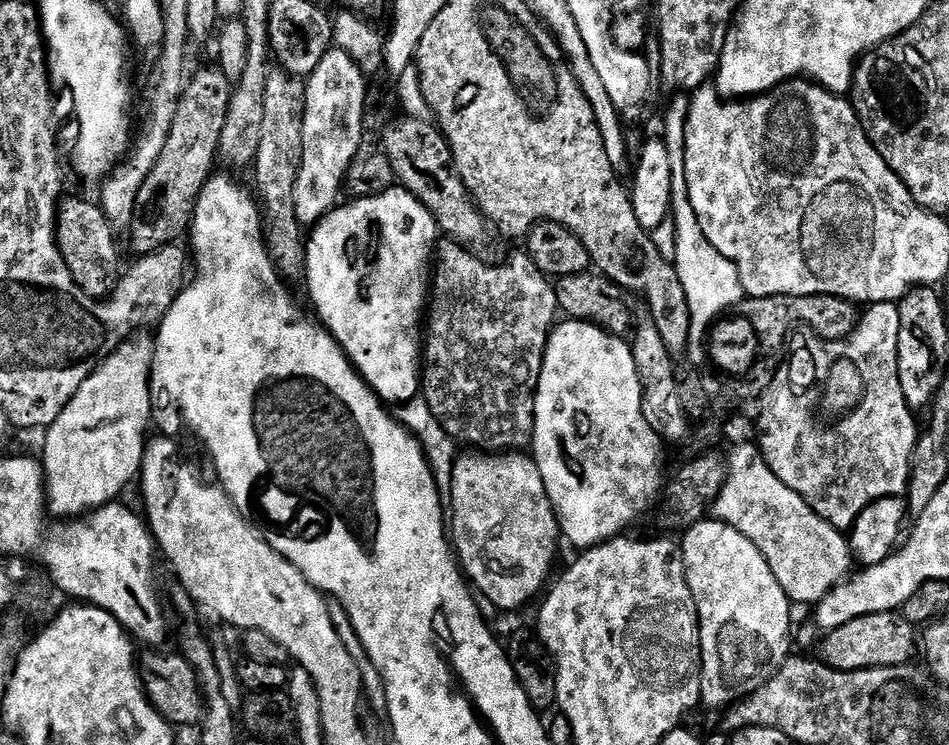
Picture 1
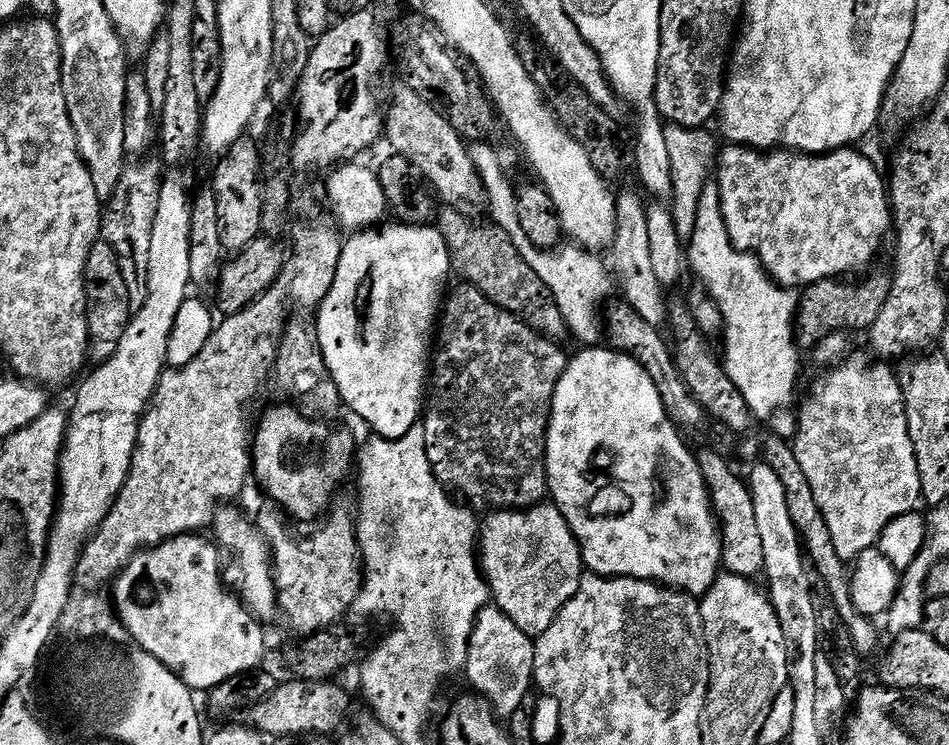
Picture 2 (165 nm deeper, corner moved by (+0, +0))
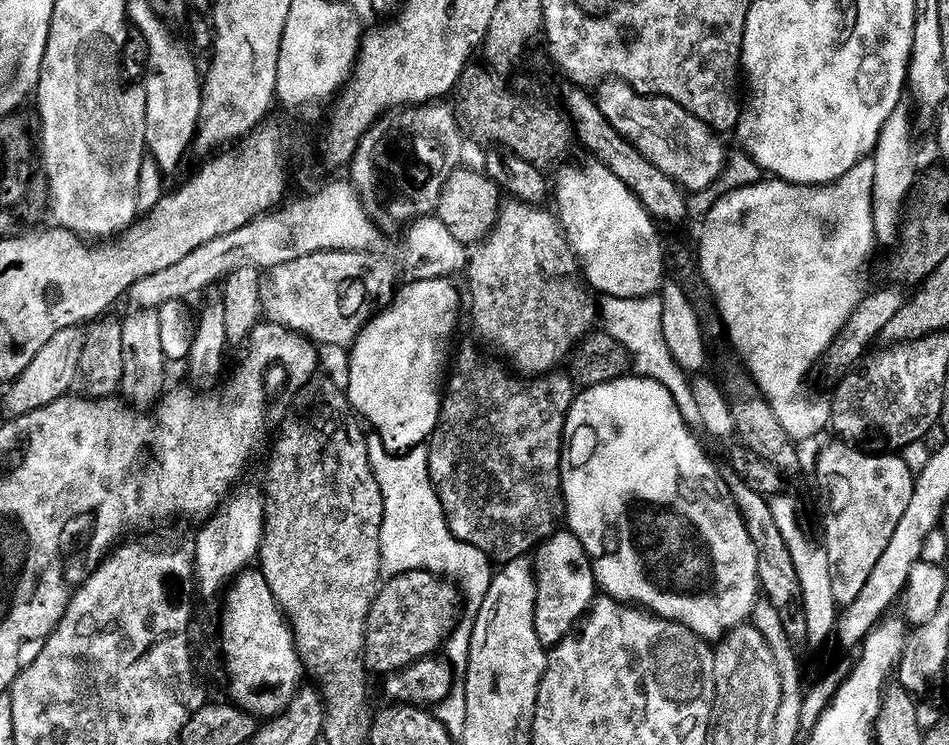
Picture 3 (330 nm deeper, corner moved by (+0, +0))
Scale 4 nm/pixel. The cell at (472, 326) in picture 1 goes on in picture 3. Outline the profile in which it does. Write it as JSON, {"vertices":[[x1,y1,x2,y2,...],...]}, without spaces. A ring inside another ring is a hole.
{"vertices":[[468,356,464,360,464,365,460,368,460,373,456,377,449,379,446,384,446,391,442,396,440,406,440,421,435,432,430,437,432,449,426,453,429,464,429,477,432,486,436,489,438,498,444,507,444,516,448,519,448,525,453,534,462,542,482,550,489,560,497,565,509,564,512,560,517,560,519,556,528,556,537,546,544,543,550,537,556,535,562,524,562,489,560,487,560,466,562,463,562,453,566,443,566,425,568,423,568,412,572,408,574,399,574,381,571,375,556,376,560,374,544,374,539,378,524,378,519,380,516,376,511,376,500,364,495,364,492,360,479,360,476,356]]}

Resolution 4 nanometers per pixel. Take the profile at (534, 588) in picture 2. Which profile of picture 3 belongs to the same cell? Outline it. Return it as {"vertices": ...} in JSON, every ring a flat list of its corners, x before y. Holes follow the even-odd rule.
{"vertices":[[568,530,557,531,556,535,539,545,534,556,534,575,538,638,545,649,551,650,563,642,565,636,577,627,581,617,591,609,598,596,596,576,592,573,592,561,582,542,578,542,576,535]]}

